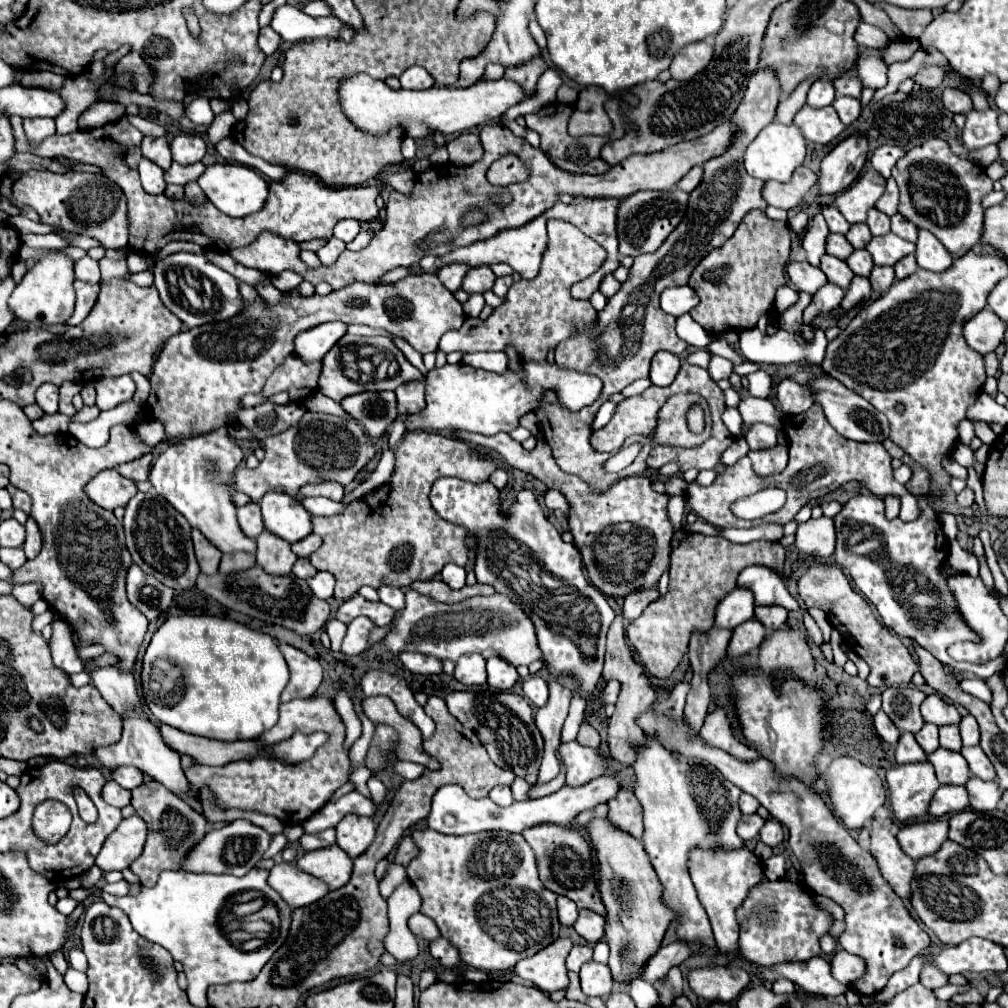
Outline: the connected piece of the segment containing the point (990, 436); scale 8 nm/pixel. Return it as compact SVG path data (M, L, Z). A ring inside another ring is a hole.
M975 422L975 436L977 436L983 444L987 444L987 446L991 446L993 440L997 438L997 434L995 434L989 426L985 426L983 422Z

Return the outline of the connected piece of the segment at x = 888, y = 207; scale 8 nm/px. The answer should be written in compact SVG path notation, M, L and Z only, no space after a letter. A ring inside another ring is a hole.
M889 178L889 180L887 180L887 190L885 190L885 194L877 200L875 208L879 208L881 212L885 212L887 216L893 216L893 214L897 214L897 204L899 204L899 188L897 188L895 180Z

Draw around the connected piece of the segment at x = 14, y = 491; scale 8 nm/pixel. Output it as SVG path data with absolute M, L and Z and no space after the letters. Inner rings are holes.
M7 486L7 490L9 490L9 494L11 494L11 498L13 498L13 508L19 508L19 510L23 510L23 512L27 512L29 514L29 508L31 508L31 498L23 492L23 490L19 490L19 488L15 488L15 486Z

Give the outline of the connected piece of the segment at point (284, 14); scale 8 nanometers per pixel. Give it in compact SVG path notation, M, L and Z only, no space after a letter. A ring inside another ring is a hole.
M283 4L275 10L271 28L287 42L309 42L317 38L333 38L333 40L343 40L343 42L353 42L355 38L355 28L341 24L337 16L327 16L327 18L313 18L307 16L301 8Z

